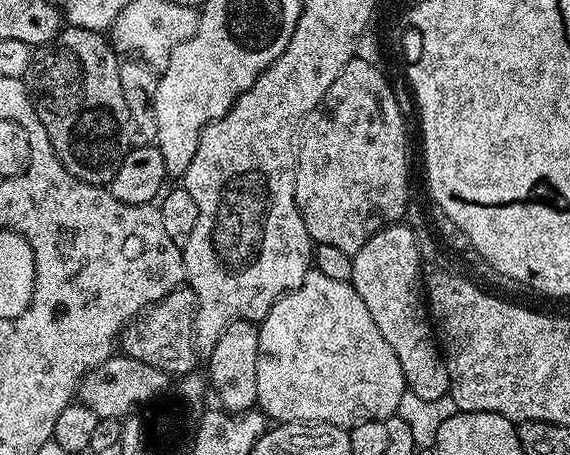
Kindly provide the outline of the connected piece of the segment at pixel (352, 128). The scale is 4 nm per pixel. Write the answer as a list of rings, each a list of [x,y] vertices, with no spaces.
[[[352,59],[333,79],[333,83],[325,91],[325,95],[319,100],[316,109],[303,118],[297,134],[297,152],[295,155],[295,202],[299,208],[301,219],[309,231],[312,242],[315,245],[328,245],[337,247],[340,251],[345,251],[354,255],[365,247],[367,240],[387,228],[388,225],[394,225],[402,222],[407,215],[407,207],[411,193],[411,181],[407,178],[407,129],[403,126],[403,113],[399,110],[399,101],[395,98],[395,93],[391,90],[391,85],[387,82],[387,77],[382,73],[379,65],[370,65],[358,59]]]

